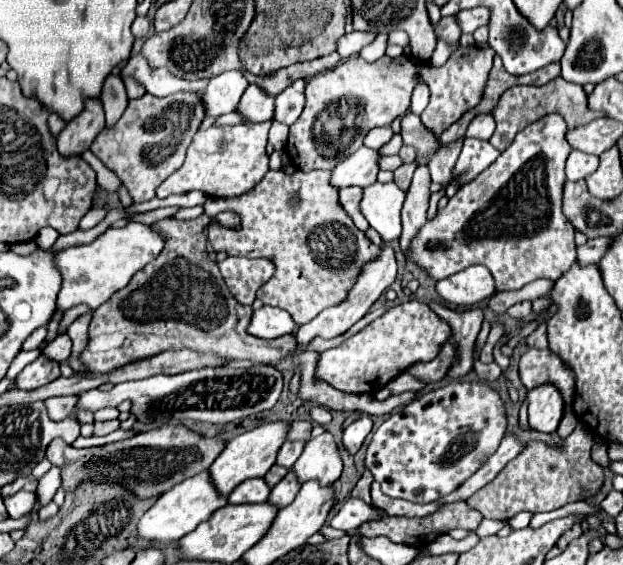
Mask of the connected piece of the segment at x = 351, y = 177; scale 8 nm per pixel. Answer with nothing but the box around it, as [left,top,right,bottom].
[331,146,379,188]

